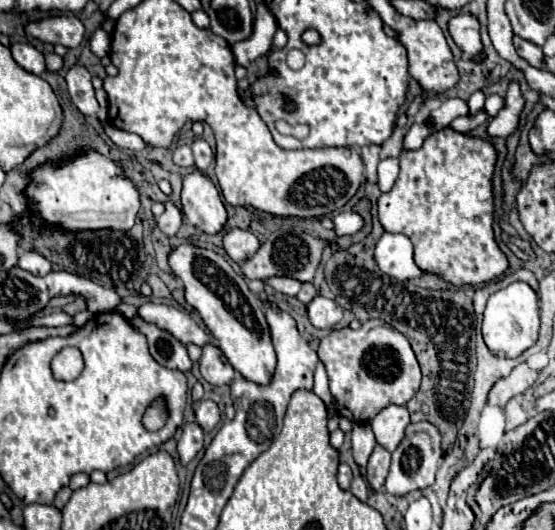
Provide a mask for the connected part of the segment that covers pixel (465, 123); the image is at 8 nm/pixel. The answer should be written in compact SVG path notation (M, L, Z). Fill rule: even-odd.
M481 108L477 114L467 114L467 116L459 116L451 122L451 128L457 132L473 132L477 126L481 126L483 122L487 122L489 116L485 112L485 108Z

